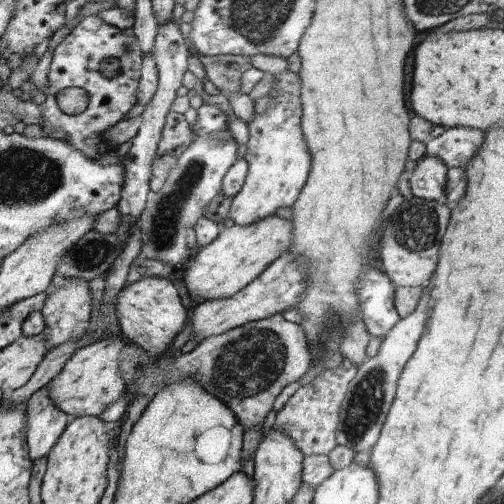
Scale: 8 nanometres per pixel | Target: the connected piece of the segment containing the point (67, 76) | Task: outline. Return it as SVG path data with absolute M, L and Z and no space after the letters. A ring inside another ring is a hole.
M98 13L80 21L72 32L57 44L54 49L48 71L46 100L44 100L44 120L46 126L54 130L54 136L72 142L76 150L83 151L90 158L96 159L104 151L112 151L112 144L102 136L103 132L114 128L124 120L128 112L139 103L141 64L143 62L140 42L134 35L126 35L124 30L105 22ZM106 58L120 60L120 72L116 76L102 76L100 64ZM66 88L84 88L88 92L88 108L79 115L68 115L58 106L58 95ZM80 138L83 139L80 142Z

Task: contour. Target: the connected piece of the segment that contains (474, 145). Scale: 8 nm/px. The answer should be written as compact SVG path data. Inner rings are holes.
M452 126L425 144L425 154L436 156L447 167L456 166L464 169L468 160L478 152L482 142L484 132L464 126Z

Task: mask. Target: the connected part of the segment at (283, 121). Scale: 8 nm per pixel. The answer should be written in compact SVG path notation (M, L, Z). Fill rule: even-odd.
M288 70L273 76L268 106L248 124L249 139L245 157L248 172L240 192L233 197L228 214L235 225L248 226L276 214L278 208L292 208L308 180L312 158L301 124L299 74Z

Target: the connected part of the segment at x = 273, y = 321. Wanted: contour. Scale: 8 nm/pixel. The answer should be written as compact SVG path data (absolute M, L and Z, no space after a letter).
M275 314L256 322L249 322L228 332L203 339L200 346L197 346L189 353L182 353L180 356L161 358L154 361L150 368L144 372L144 380L138 386L137 394L140 396L154 396L160 390L170 384L182 382L184 378L190 378L192 382L198 380L200 386L216 396L220 402L236 415L238 422L244 426L244 430L250 430L258 424L263 424L266 415L273 409L276 396L282 392L287 384L300 380L311 363L311 350L308 348L308 338L302 326L289 322L282 317L282 314Z

